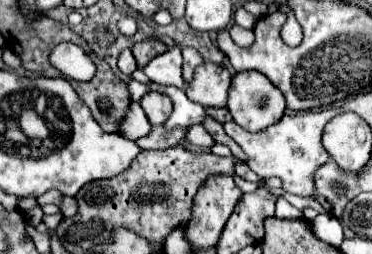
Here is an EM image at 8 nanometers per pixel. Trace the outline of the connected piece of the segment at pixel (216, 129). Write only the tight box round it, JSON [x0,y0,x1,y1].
[201,115,247,161]

